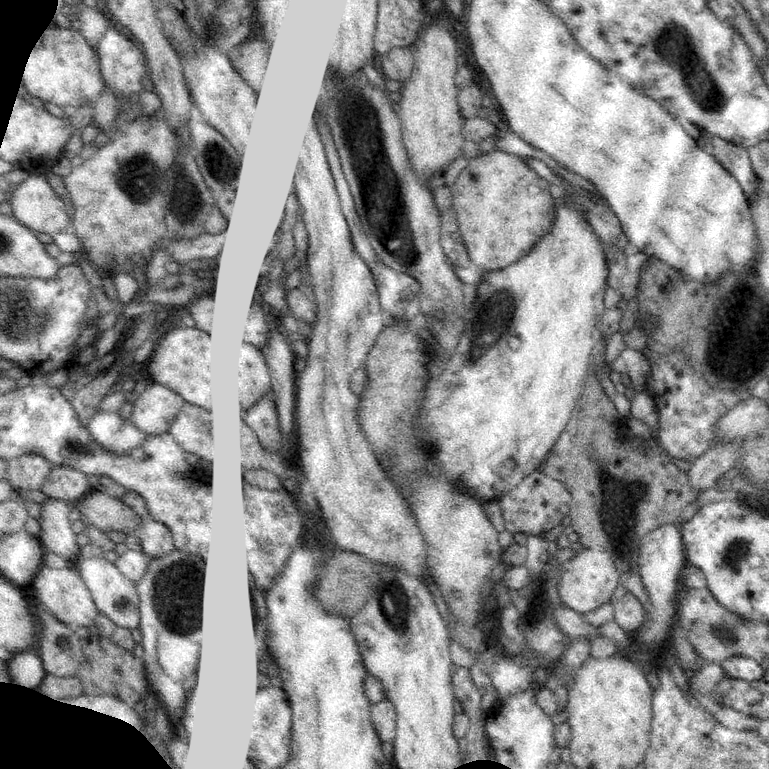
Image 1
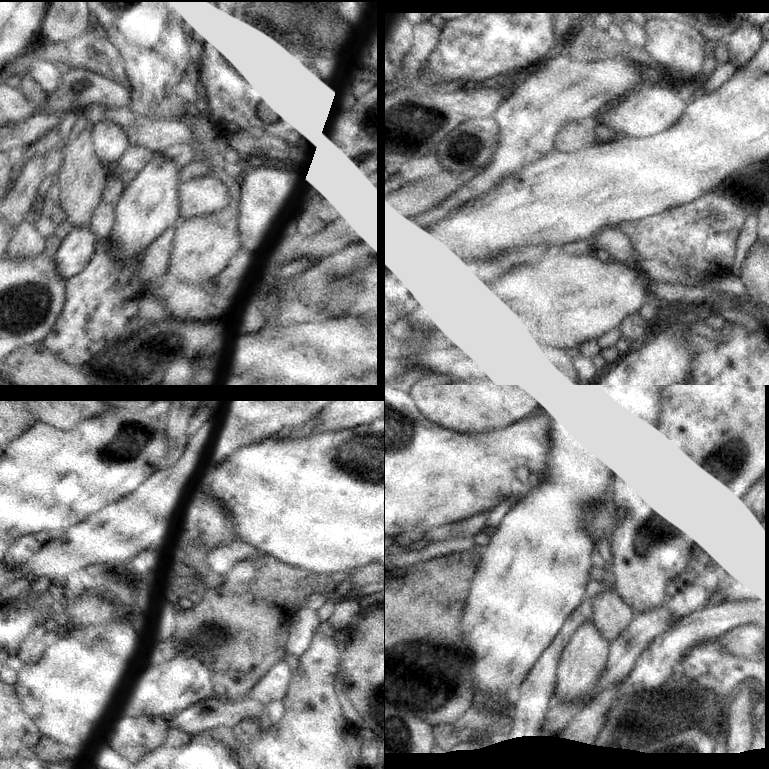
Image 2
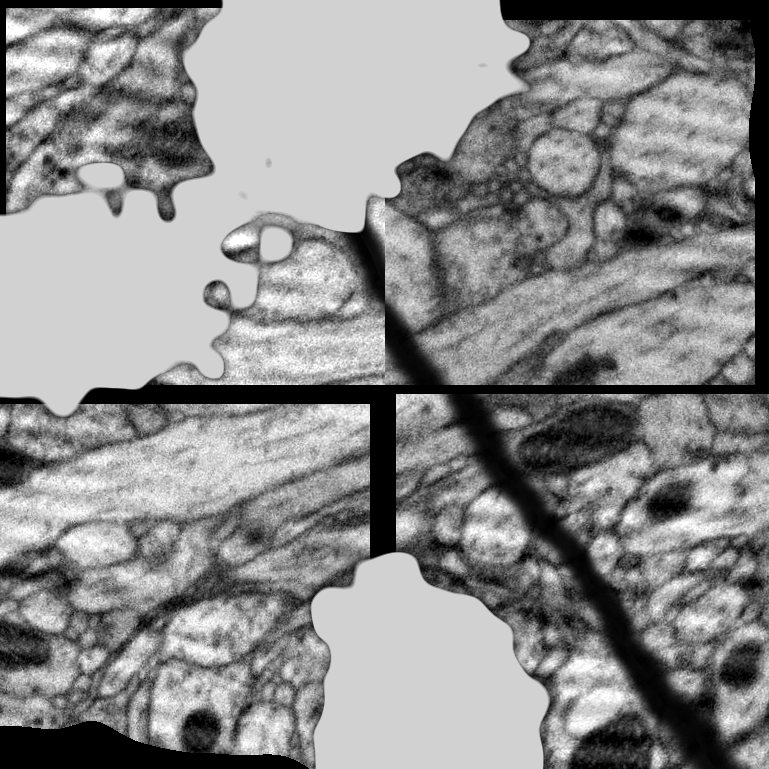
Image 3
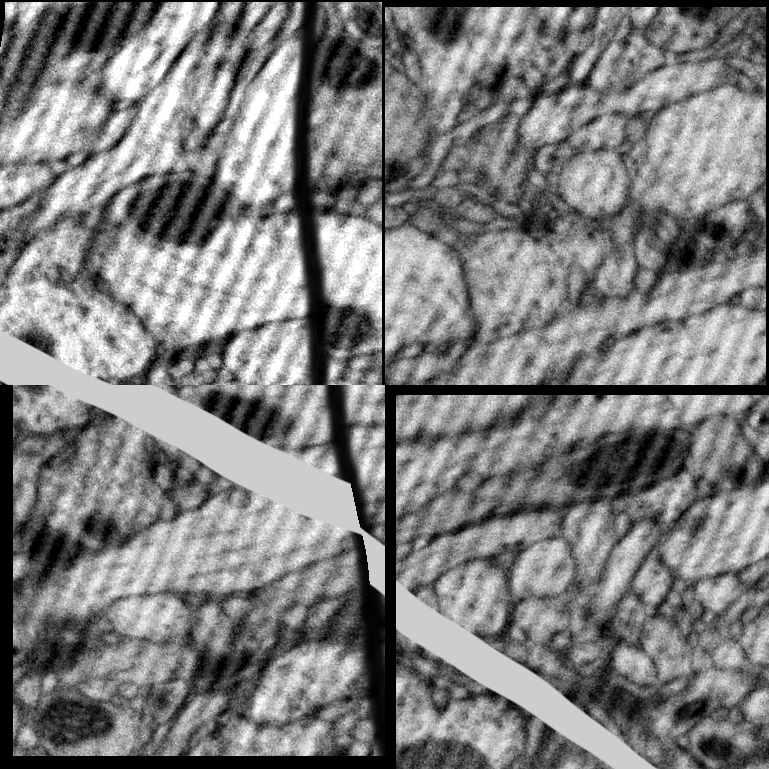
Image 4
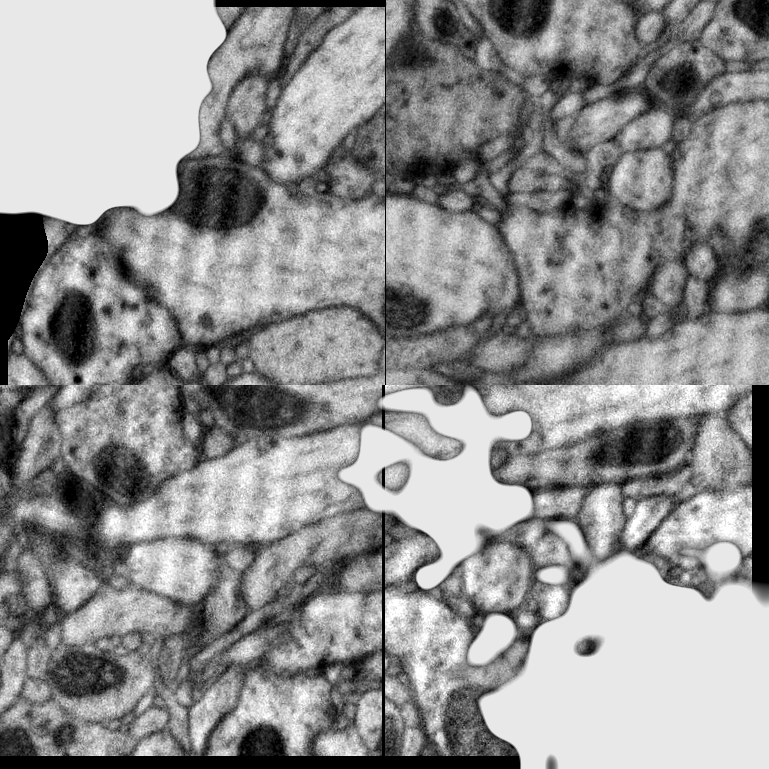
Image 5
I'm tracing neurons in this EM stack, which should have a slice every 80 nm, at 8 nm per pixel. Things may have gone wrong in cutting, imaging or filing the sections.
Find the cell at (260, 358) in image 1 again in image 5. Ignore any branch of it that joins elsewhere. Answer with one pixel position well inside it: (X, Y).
(495, 575)

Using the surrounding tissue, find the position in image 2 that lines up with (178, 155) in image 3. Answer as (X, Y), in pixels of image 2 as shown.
(591, 505)

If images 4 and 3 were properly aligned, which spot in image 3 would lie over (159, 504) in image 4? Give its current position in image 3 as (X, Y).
(125, 426)

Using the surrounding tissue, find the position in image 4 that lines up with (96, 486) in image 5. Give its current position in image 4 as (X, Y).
(80, 541)

